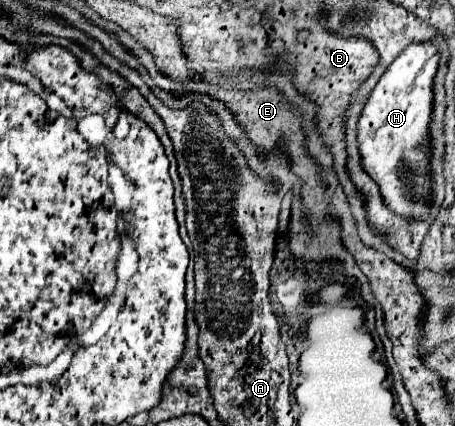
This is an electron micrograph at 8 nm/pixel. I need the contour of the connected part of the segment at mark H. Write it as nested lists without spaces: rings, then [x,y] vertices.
[[[411,44],[401,56],[395,58],[395,62],[381,76],[357,124],[357,138],[359,138],[359,152],[363,158],[363,166],[373,176],[373,180],[377,180],[385,204],[401,216],[427,218],[427,208],[425,208],[429,200],[427,144],[429,144],[429,120],[431,120],[431,98],[433,98],[431,86],[433,86],[433,76],[437,72],[437,62],[439,62],[437,50],[431,44]]]

